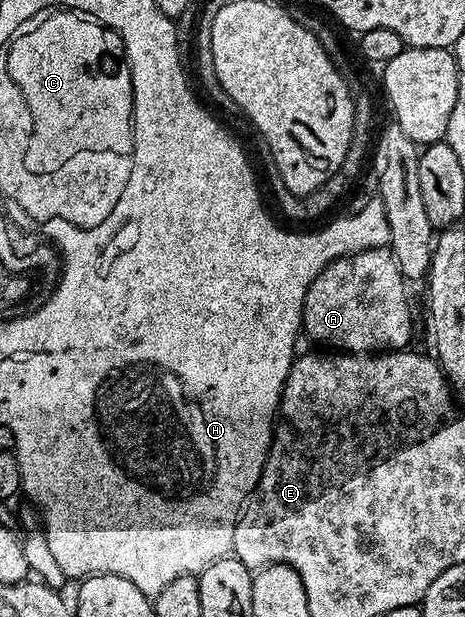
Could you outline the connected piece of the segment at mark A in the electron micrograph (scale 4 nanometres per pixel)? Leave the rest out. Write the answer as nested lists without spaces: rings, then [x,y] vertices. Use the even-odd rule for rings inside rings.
[[[383,248],[381,250],[361,250],[355,254],[349,254],[343,258],[337,258],[332,264],[325,266],[320,272],[320,276],[316,276],[316,280],[312,280],[312,284],[306,293],[306,299],[303,304],[302,327],[304,334],[311,338],[314,342],[319,342],[319,347],[332,347],[338,352],[393,352],[395,350],[404,350],[411,345],[410,337],[414,334],[414,314],[410,311],[410,298],[406,295],[408,289],[407,283],[402,277],[400,268],[396,264],[394,255],[390,253],[389,249]]]

